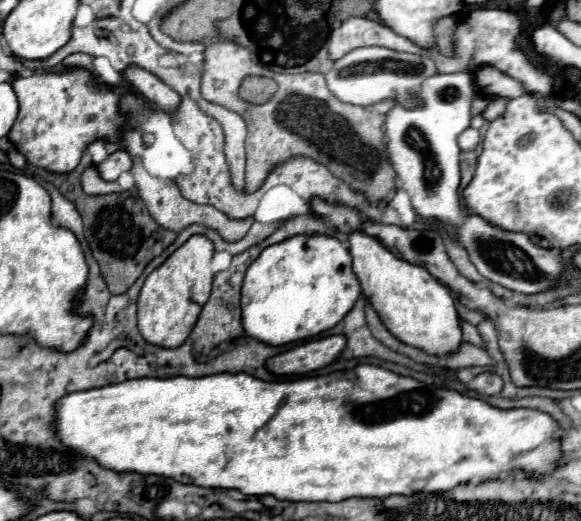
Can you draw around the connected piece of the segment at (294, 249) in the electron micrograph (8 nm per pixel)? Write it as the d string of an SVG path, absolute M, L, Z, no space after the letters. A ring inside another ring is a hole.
M298 234L264 248L262 254L250 264L242 286L242 326L248 336L268 346L284 346L290 342L308 340L324 330L334 328L352 310L358 296L360 282L352 272L352 258L346 246L336 236Z

